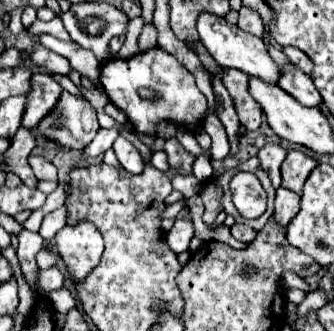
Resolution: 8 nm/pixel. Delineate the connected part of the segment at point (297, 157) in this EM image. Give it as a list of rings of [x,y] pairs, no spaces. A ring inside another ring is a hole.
[[[290,150],[282,162],[282,186],[302,194],[302,186],[308,174],[318,166],[316,160],[308,158],[300,150]]]

